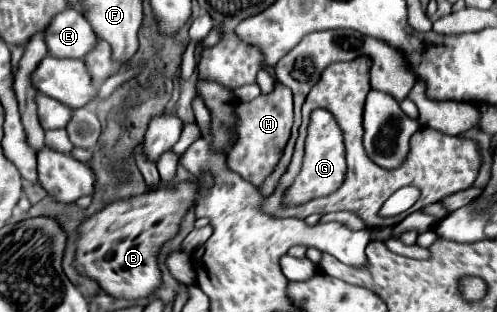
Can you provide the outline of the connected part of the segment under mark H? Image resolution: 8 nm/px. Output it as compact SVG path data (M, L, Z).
M275 80L275 86L269 94L261 94L251 102L243 102L237 106L237 112L241 116L239 124L239 144L231 148L227 154L227 168L231 172L237 172L241 178L249 180L253 186L261 184L269 172L277 166L277 160L281 158L281 152L291 136L291 124L293 124L293 94L291 90Z

